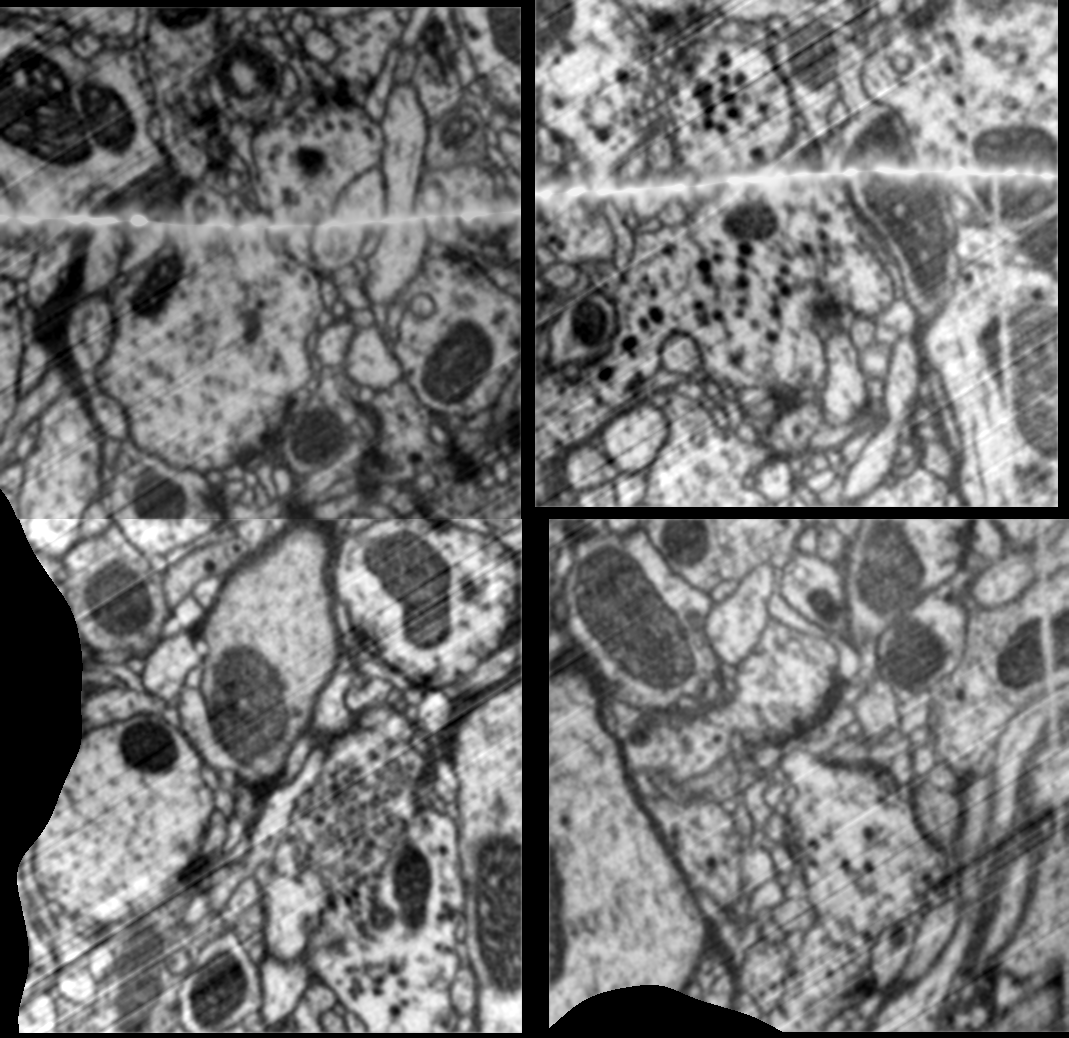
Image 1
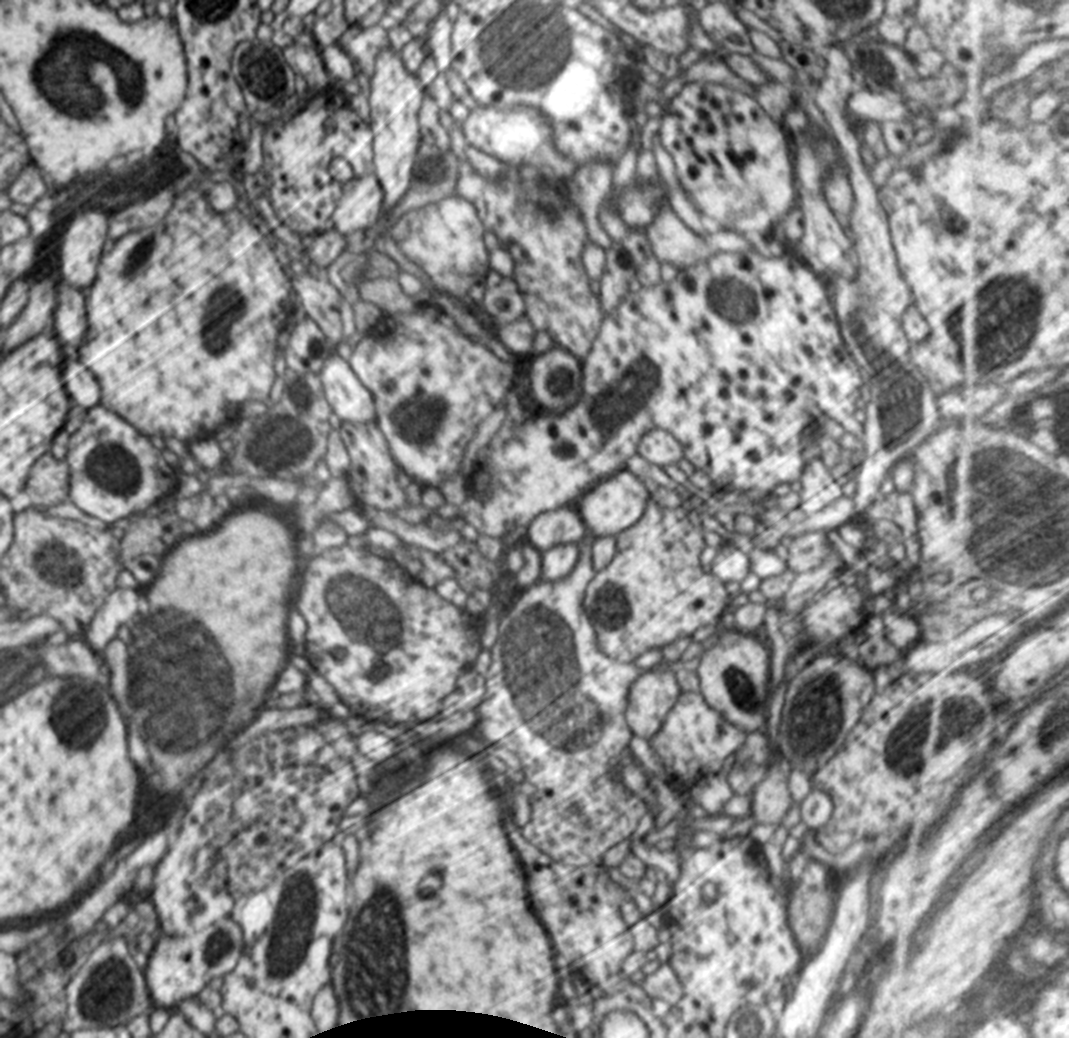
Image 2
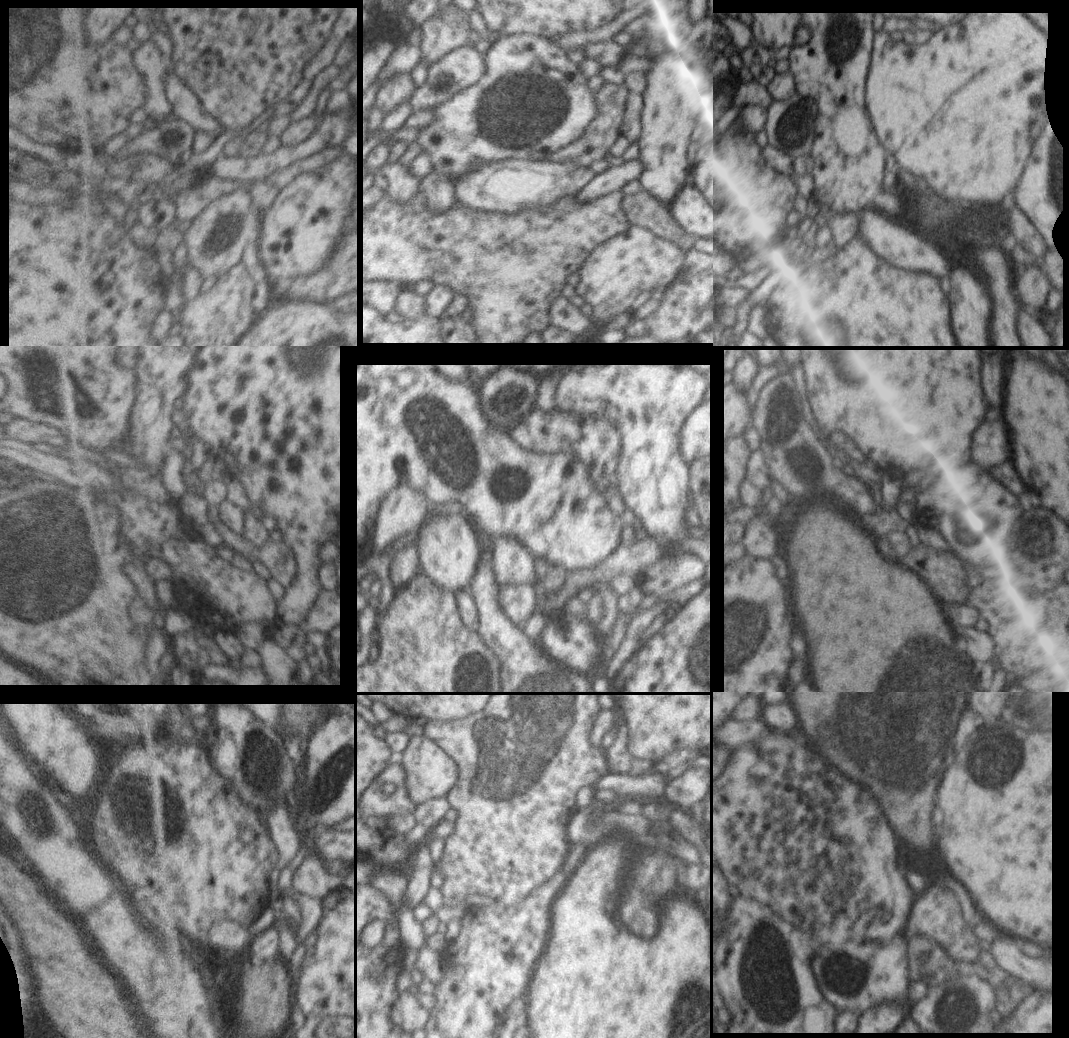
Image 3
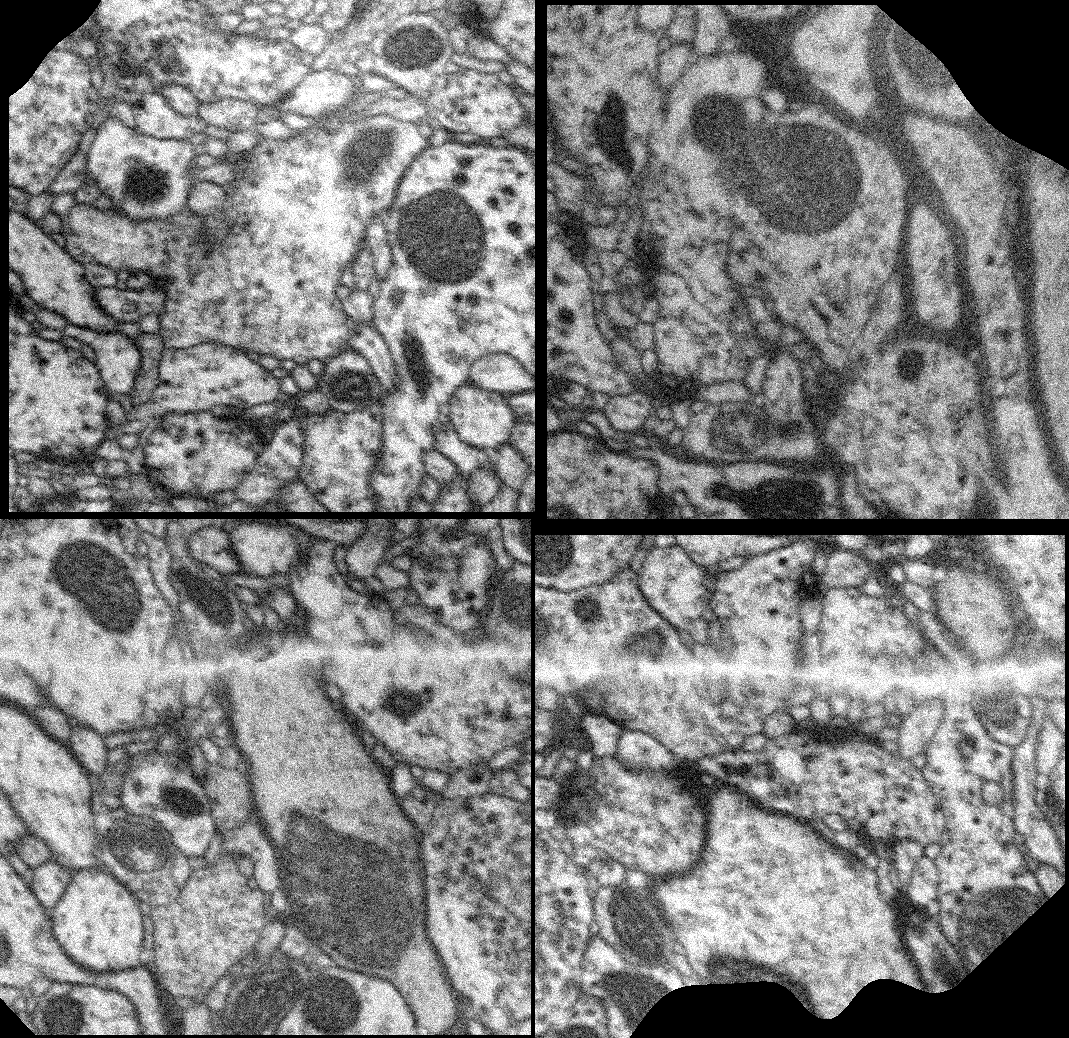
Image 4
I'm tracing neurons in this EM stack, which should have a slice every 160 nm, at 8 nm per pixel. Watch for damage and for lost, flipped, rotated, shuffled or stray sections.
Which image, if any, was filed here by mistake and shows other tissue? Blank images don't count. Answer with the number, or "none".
none

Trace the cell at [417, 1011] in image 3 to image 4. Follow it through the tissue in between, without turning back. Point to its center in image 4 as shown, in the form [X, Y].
[917, 731]

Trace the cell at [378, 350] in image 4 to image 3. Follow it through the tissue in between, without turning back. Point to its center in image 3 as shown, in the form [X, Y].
[457, 334]

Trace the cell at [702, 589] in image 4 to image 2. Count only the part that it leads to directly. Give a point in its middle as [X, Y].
[651, 697]

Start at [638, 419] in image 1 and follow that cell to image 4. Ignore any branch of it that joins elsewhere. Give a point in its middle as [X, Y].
[485, 418]

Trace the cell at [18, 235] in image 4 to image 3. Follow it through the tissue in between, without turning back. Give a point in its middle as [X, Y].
[669, 105]

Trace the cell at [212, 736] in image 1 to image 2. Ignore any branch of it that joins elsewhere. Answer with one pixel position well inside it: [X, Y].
[115, 657]

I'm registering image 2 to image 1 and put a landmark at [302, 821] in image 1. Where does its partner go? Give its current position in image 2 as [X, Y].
[204, 817]

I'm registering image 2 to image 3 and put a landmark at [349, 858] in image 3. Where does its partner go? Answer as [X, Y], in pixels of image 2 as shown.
[737, 804]

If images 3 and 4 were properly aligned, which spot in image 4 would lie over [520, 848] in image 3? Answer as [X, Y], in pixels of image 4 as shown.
[691, 716]

